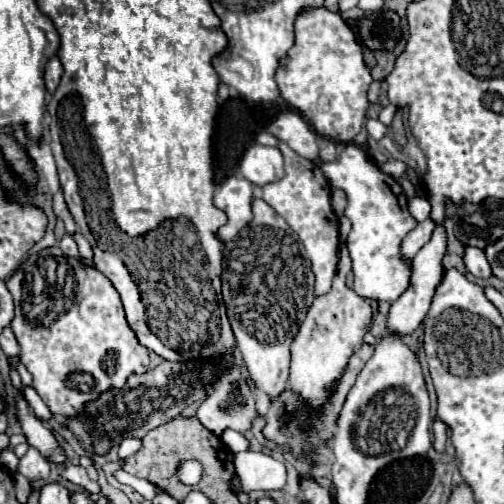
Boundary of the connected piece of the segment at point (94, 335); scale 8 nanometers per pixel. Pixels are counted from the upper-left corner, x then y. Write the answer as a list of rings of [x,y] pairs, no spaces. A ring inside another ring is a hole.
[[[49,247],[29,255],[7,281],[7,289],[15,299],[11,329],[21,347],[19,359],[33,375],[33,387],[51,413],[63,417],[77,415],[87,401],[97,399],[109,387],[123,387],[129,375],[149,369],[149,351],[139,347],[135,333],[127,327],[119,293],[93,265],[85,265],[75,257],[65,257],[59,247]]]

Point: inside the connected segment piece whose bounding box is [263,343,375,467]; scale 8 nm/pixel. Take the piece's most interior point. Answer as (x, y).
(291, 425)

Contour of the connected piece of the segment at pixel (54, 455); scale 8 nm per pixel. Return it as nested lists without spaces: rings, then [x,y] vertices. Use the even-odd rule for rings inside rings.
[[[21,397],[17,399],[17,417],[23,423],[23,433],[27,437],[27,443],[35,449],[41,451],[41,455],[45,455],[49,461],[55,463],[63,463],[65,453],[63,449],[57,445],[55,435],[45,427],[45,423],[41,419],[35,417],[33,409],[29,407],[29,403]]]

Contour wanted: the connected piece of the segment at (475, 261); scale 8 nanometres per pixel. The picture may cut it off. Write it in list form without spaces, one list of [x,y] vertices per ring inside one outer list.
[[[467,245],[465,247],[465,255],[463,255],[463,263],[465,263],[465,269],[475,275],[475,277],[483,277],[483,279],[489,279],[491,277],[491,267],[483,255],[481,249],[477,247],[471,247]]]

